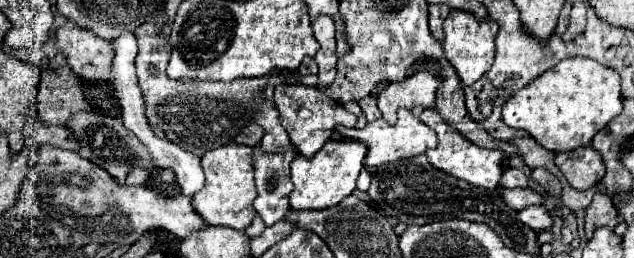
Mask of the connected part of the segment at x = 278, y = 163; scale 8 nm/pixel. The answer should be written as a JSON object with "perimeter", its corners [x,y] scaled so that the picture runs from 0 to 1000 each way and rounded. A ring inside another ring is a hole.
{"perimeter":[[[401,566],[401,651],[404,651],[404,729],[407,767],[401,775],[404,822],[413,837],[420,876],[442,860],[454,798],[454,760],[464,729],[457,698],[457,628],[464,581],[420,597],[410,566]]]}

